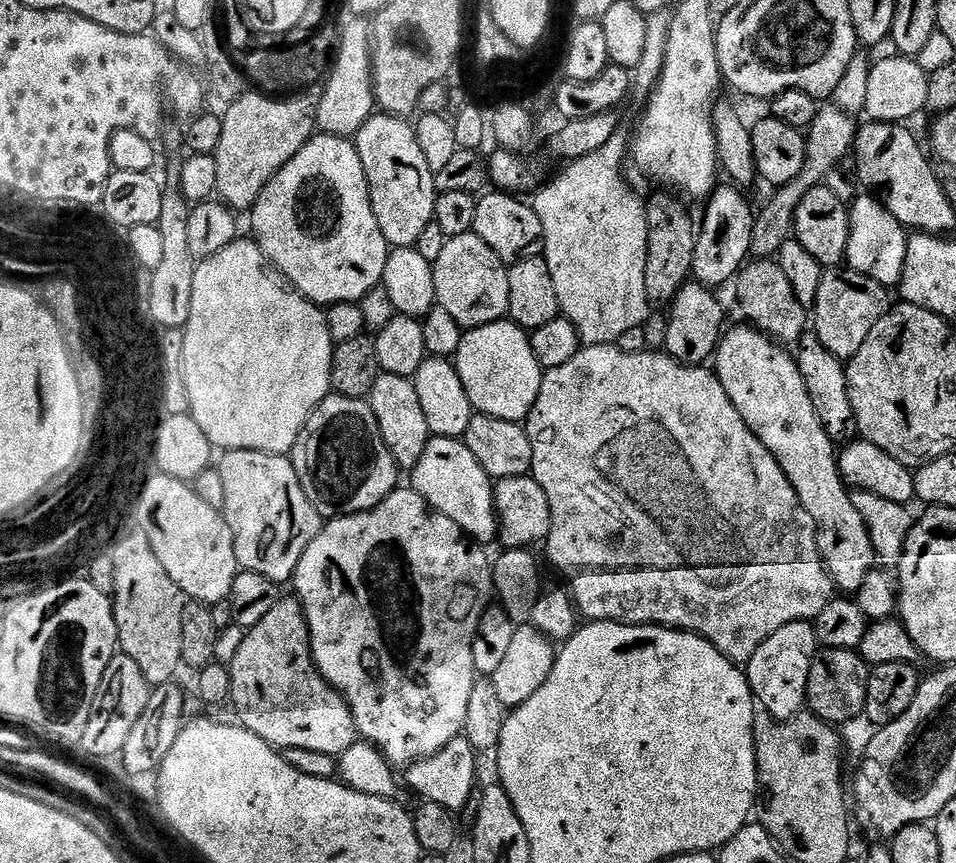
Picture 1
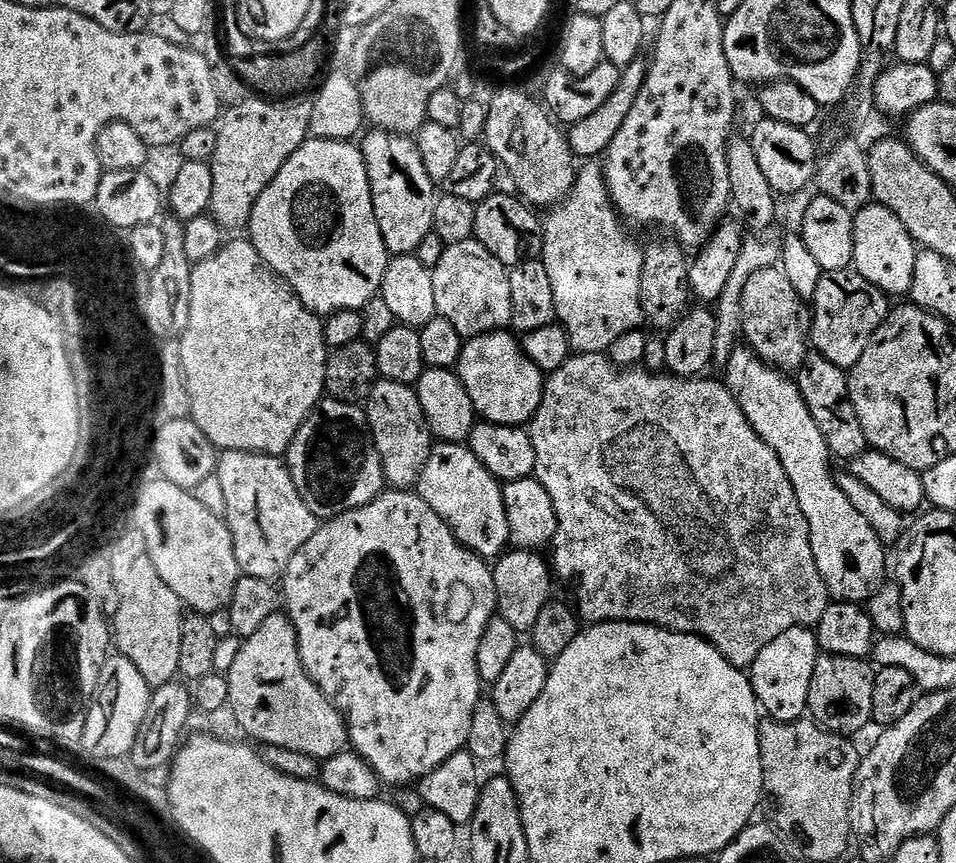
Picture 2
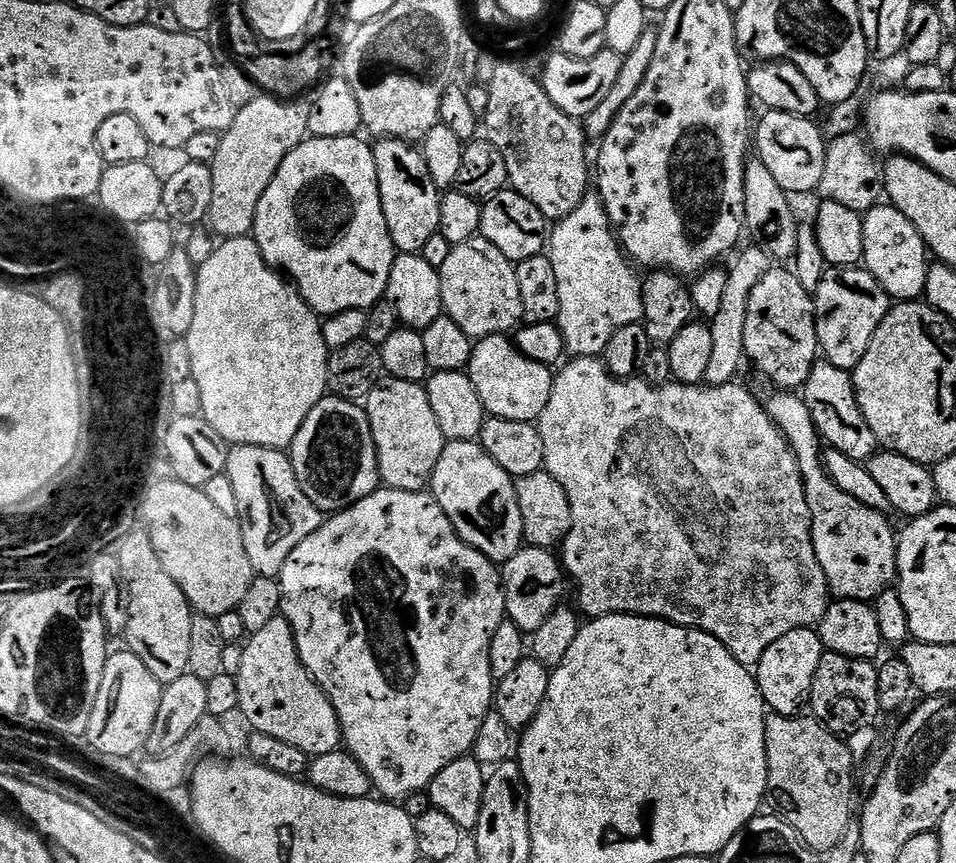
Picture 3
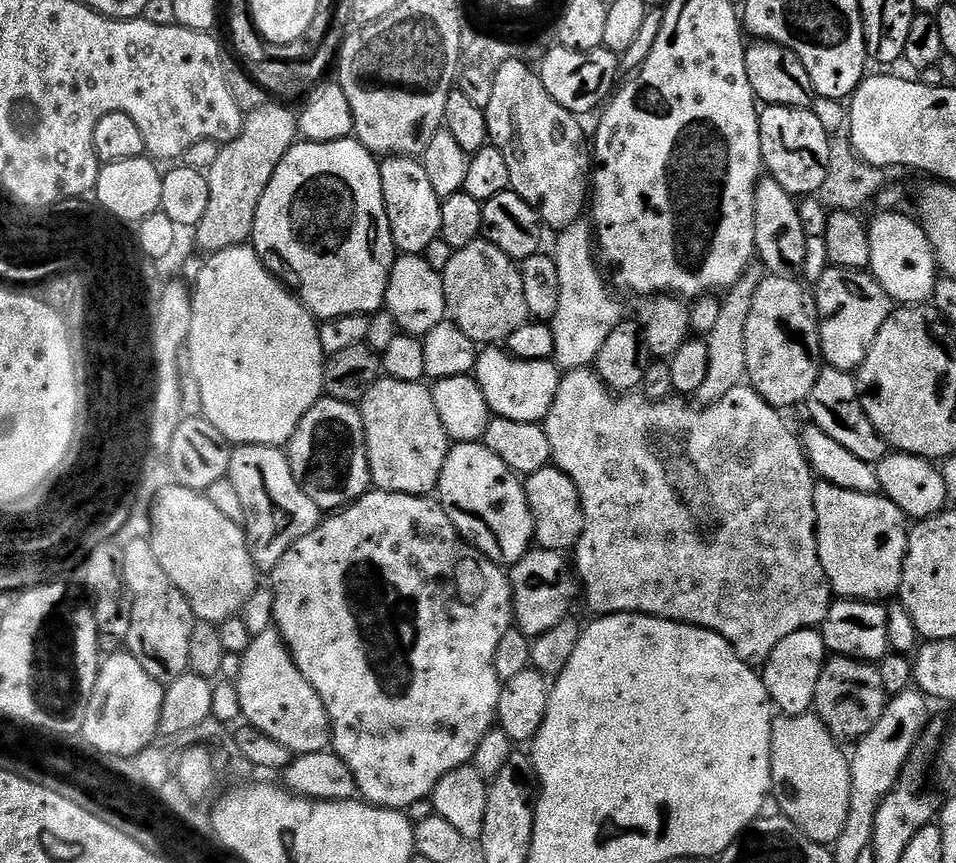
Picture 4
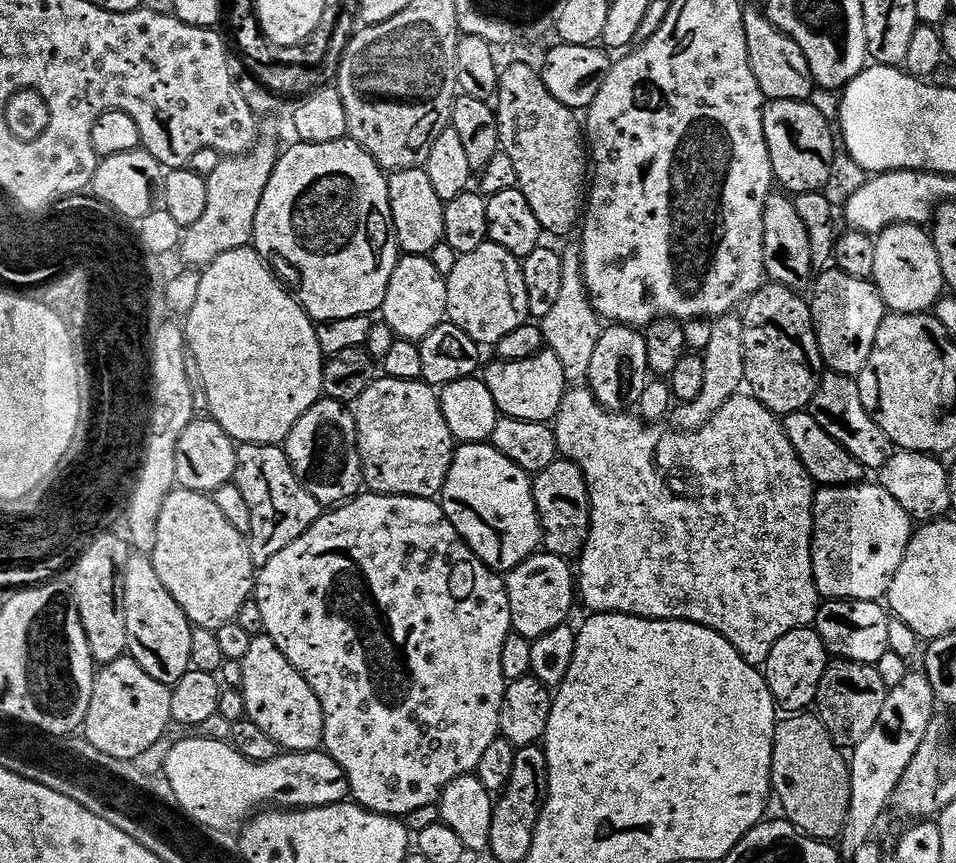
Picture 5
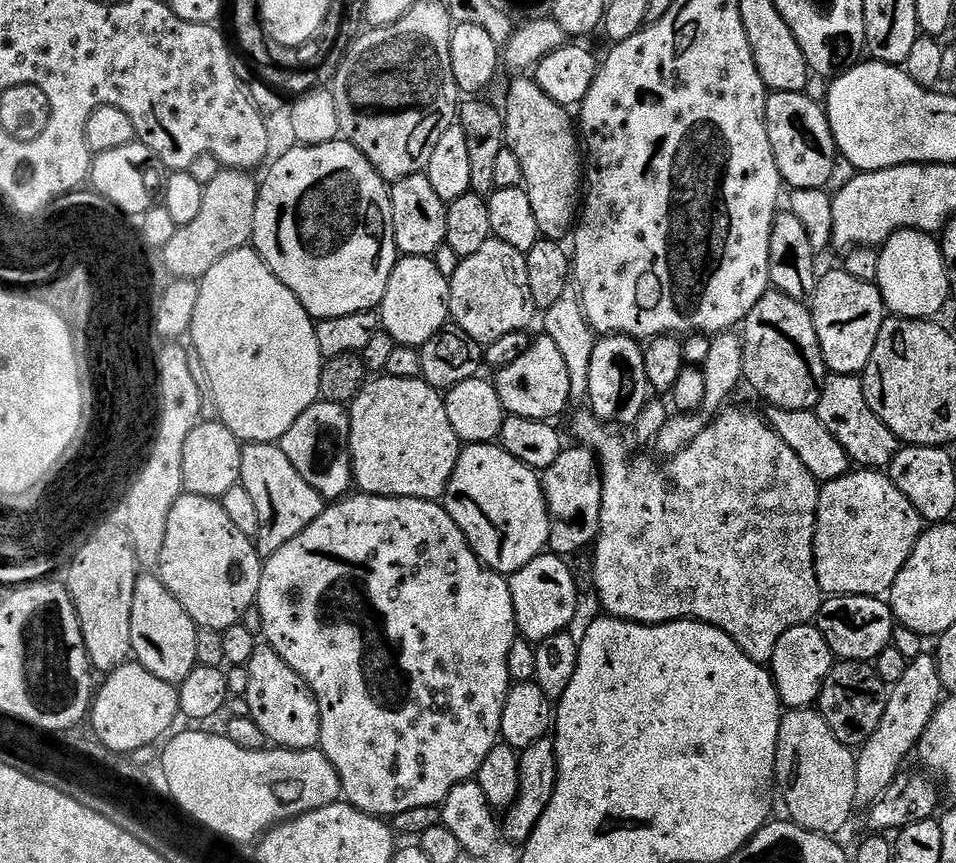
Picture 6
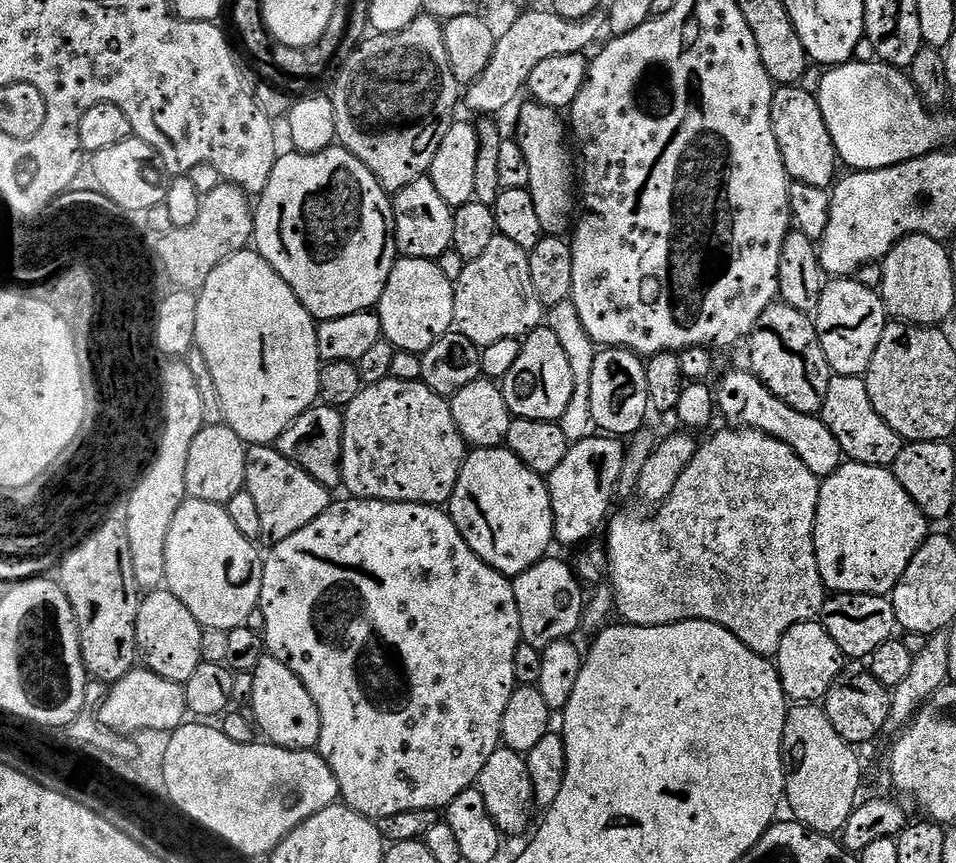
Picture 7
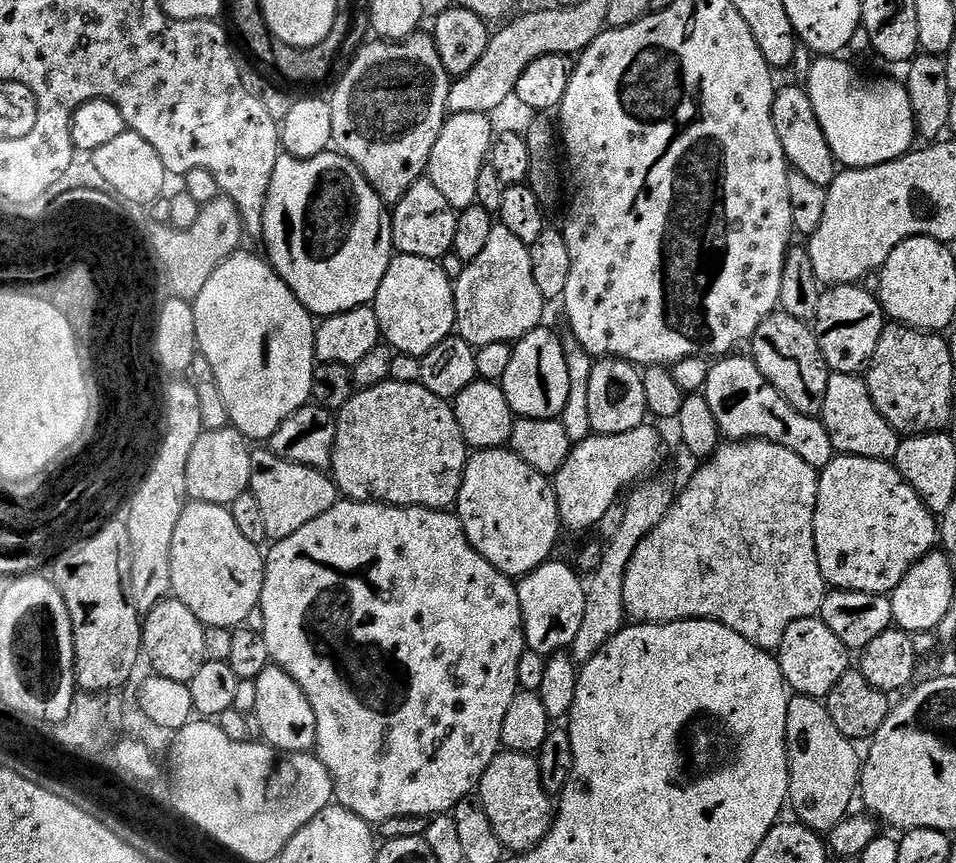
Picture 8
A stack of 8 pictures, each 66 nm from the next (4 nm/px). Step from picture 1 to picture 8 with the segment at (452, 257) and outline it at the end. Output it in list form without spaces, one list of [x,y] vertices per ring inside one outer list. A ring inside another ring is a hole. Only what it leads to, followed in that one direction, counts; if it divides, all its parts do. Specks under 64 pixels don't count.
[[[497,223],[482,254],[465,263],[462,278],[454,281],[456,330],[466,343],[479,350],[491,344],[512,344],[535,328],[541,327],[546,301],[538,282],[534,282],[534,266],[530,264],[531,247],[517,238],[506,226]]]

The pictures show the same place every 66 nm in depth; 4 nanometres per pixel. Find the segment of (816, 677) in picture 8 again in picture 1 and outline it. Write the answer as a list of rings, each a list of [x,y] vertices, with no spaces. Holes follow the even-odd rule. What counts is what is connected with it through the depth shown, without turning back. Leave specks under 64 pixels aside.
[[[807,620],[790,622],[782,630],[774,630],[746,665],[748,685],[752,687],[753,697],[767,715],[781,722],[793,720],[805,711],[810,682],[810,666],[818,651],[816,629]]]

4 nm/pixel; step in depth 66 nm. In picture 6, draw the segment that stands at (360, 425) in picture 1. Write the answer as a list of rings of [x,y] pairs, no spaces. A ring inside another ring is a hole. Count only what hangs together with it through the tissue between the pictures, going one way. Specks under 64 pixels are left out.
[[[314,403],[278,441],[286,458],[290,458],[290,466],[294,466],[294,470],[298,470],[298,474],[302,474],[302,478],[306,478],[306,482],[310,482],[310,486],[314,486],[314,490],[328,502],[347,497],[354,484],[348,413],[349,409],[342,404]]]

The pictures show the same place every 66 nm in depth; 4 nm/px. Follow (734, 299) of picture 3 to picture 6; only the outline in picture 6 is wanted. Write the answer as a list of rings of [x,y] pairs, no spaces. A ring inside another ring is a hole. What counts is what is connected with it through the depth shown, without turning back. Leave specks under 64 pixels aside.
[[[732,330],[713,335],[710,339],[710,354],[707,355],[706,362],[702,365],[702,371],[706,378],[706,396],[702,398],[702,406],[697,412],[669,415],[666,426],[662,426],[654,445],[654,451],[664,456],[660,458],[674,457],[686,446],[690,446],[690,442],[694,442],[694,438],[698,438],[698,434],[702,434],[702,430],[706,430],[721,409],[729,403],[727,402],[728,395],[744,380],[743,339]]]

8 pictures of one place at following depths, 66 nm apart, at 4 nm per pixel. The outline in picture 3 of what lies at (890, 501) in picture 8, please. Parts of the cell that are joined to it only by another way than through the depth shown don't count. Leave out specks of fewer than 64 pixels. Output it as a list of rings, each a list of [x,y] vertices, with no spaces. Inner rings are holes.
[[[804,448],[796,452],[796,461],[800,464],[802,482],[806,490],[806,506],[810,506],[812,515],[812,541],[814,554],[826,574],[828,591],[833,597],[841,600],[875,601],[877,596],[883,594],[887,588],[893,587],[896,575],[896,541],[897,529],[885,513],[874,510],[858,498],[846,494],[838,485],[828,477],[828,469],[824,467],[821,449]]]

